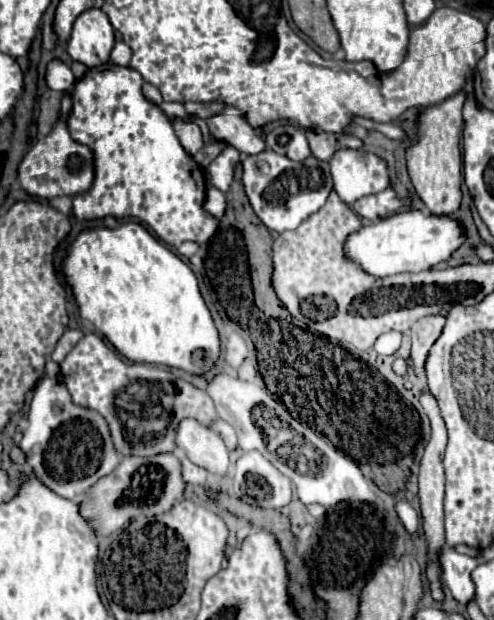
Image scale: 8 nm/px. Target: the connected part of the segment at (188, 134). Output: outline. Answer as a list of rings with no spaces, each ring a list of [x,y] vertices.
[[[175,120],[173,122],[175,134],[181,142],[181,146],[185,148],[187,154],[197,154],[203,148],[203,134],[201,128],[195,122],[183,122],[183,120]]]

